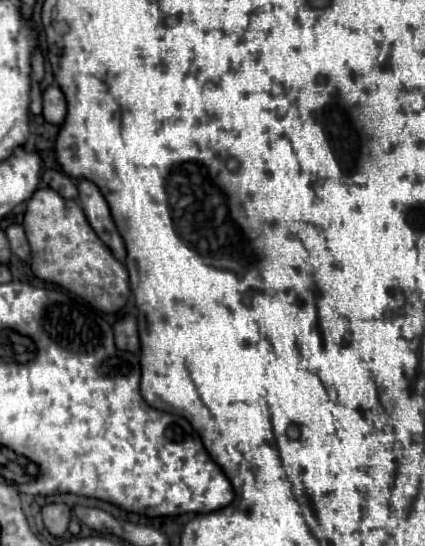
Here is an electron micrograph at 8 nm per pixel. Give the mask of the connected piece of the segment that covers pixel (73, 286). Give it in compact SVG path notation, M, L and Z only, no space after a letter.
M49 187L37 189L35 195L27 201L23 227L27 233L29 245L31 245L31 269L33 269L35 277L65 287L67 291L79 295L81 299L85 299L87 303L91 303L93 307L97 307L99 311L105 311L105 313L117 313L127 303L127 299L129 299L127 269L99 241L99 237L95 235L95 231L91 229L91 225L87 223L83 211L81 211L81 207L75 201L63 199L57 191L49 189Z

